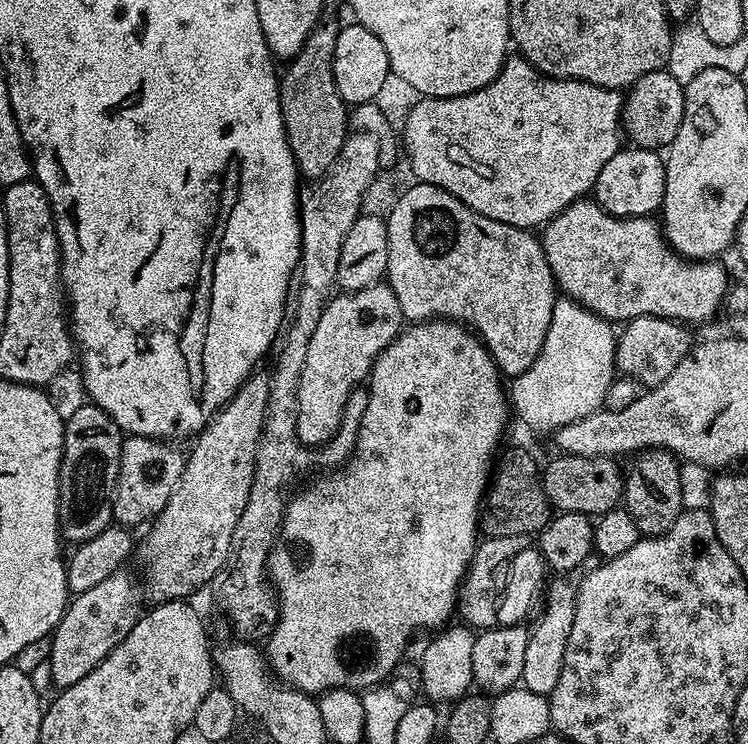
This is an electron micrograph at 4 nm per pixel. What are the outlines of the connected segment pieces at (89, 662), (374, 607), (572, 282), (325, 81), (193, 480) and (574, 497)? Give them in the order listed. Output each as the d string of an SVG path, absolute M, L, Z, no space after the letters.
M121 570L98 582L98 586L75 593L69 599L64 617L51 633L52 649L48 652L48 672L57 689L69 688L86 678L86 674L90 674L90 670L94 670L94 666L98 666L98 662L134 630L142 615L136 588L138 592L137 577L135 580L128 570Z
M437 318L413 323L405 327L376 357L366 384L366 415L362 417L362 430L358 430L356 449L352 451L347 464L320 478L320 488L316 488L316 492L308 489L308 496L304 496L297 491L285 503L284 520L268 555L268 579L276 593L280 617L266 641L266 659L268 667L281 684L309 694L329 692L331 688L367 690L383 685L401 663L400 655L407 650L408 639L415 632L423 628L443 629L453 619L451 616L458 608L460 582L476 553L484 493L488 491L494 461L501 447L500 439L504 436L508 416L510 418L510 400L500 380L502 373L484 347L484 341L465 325L450 320Z
M585 198L576 200L570 206L566 206L564 212L559 212L553 220L543 225L542 245L544 247L544 257L552 271L552 277L556 279L556 287L567 299L574 300L584 308L588 308L594 315L600 316L604 321L627 322L638 318L639 316L657 316L658 318L666 318L667 320L678 320L681 324L695 326L695 324L704 324L716 311L722 308L725 303L725 297L730 289L730 281L728 282L728 272L722 265L716 264L715 259L711 260L686 260L676 252L672 251L659 223L655 224L652 216L612 216L606 210L602 210L602 206L597 204L595 199Z
M328 18L321 19L320 23L316 25L316 29L312 31L306 38L306 42L302 46L302 50L298 55L292 57L290 63L287 65L288 68L283 69L282 77L279 79L280 81L280 94L279 100L280 105L282 106L282 120L284 126L284 133L287 135L287 140L290 142L291 153L294 154L297 171L304 177L304 175L310 177L310 180L319 179L328 171L330 165L332 165L337 157L340 156L341 148L344 145L345 141L348 137L348 127L349 127L349 115L348 115L348 106L344 103L344 100L338 94L337 84L334 82L334 70L332 69L332 55L334 54L334 50L336 49L336 43L338 42L338 34L340 33L340 29L342 27L341 21L338 22L336 20L328 20Z
M267 371L253 372L245 378L240 389L212 415L208 425L195 437L196 445L187 449L182 478L178 478L178 486L174 486L174 494L170 494L170 502L166 502L164 509L151 521L144 541L141 544L139 541L138 556L140 552L140 564L144 567L142 588L148 591L152 602L188 598L191 592L198 591L203 584L211 585L228 560L234 526L238 526L238 518L242 518L242 510L246 510L246 498L250 498L250 486L254 482L256 451L268 413L268 378Z
M556 454L556 457L554 457L548 465L543 465L542 468L542 483L544 485L544 493L546 494L546 498L552 504L553 509L555 509L557 513L577 512L578 514L586 514L590 518L595 518L597 516L601 516L602 514L606 514L609 510L611 510L611 508L617 507L617 505L621 503L624 495L624 476L622 475L622 468L620 472L620 468L616 464L619 463L617 463L617 461L611 456L569 456L567 454Z

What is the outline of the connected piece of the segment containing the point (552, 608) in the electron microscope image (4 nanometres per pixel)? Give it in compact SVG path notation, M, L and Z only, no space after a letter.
M575 567L562 573L555 573L549 579L544 590L544 610L529 631L525 651L525 665L521 676L521 685L532 693L551 695L554 686L558 684L562 660L566 654L566 644L569 642L571 627L574 626L574 611L577 605L577 592L581 588L581 580L585 567Z

